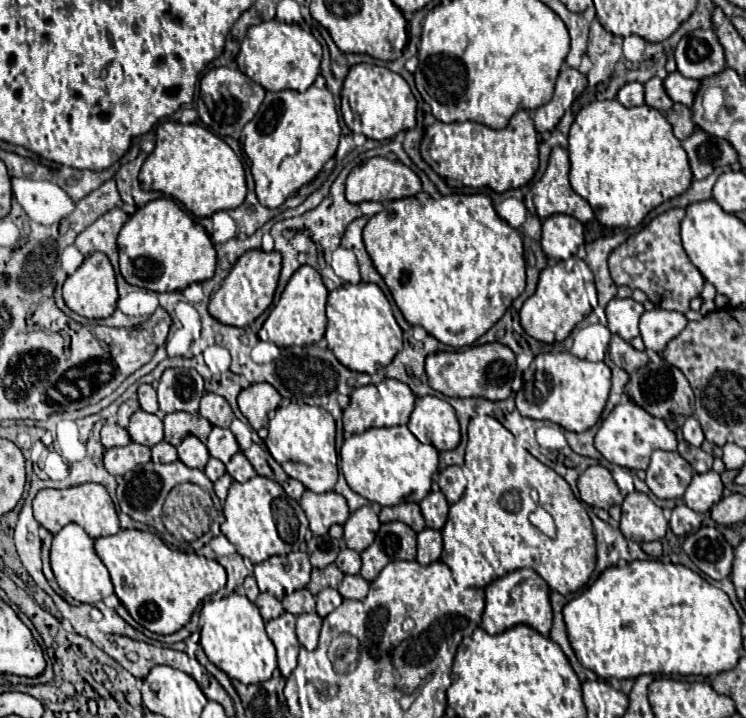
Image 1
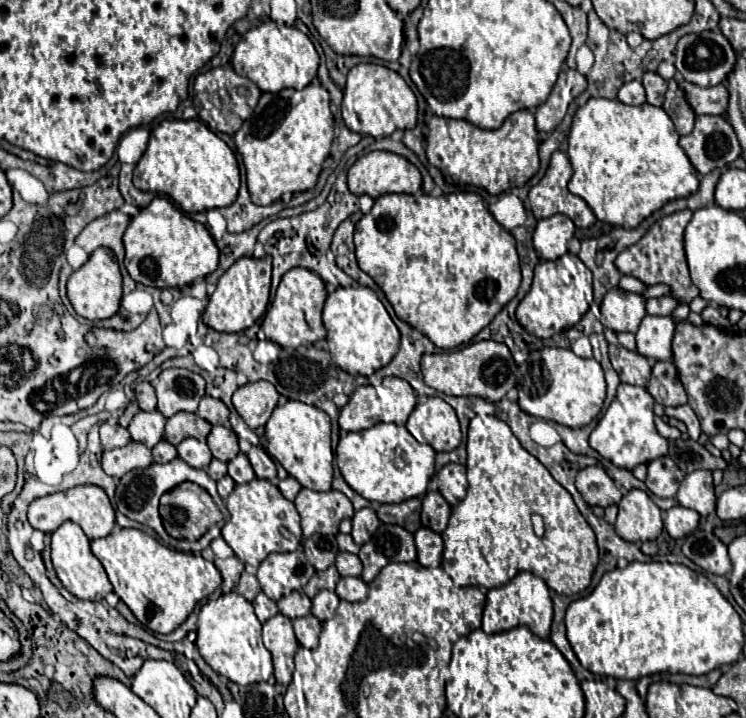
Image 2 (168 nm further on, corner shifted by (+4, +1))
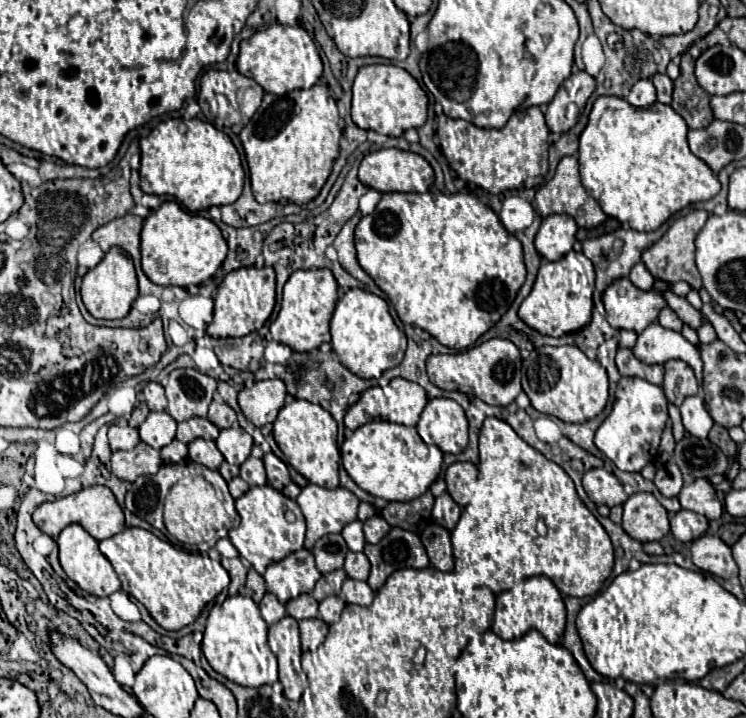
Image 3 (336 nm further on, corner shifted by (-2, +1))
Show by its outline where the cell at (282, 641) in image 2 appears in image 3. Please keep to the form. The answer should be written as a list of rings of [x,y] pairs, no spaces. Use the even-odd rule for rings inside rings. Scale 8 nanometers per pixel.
[[[284,617],[278,623],[270,625],[268,643],[272,653],[278,659],[280,683],[284,685],[284,695],[290,701],[298,701],[306,689],[306,673],[300,665],[300,637],[298,623],[292,617]]]

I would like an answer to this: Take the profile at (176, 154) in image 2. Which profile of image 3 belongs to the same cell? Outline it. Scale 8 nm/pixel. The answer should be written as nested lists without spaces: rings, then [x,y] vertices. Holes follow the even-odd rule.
[[[168,119],[162,121],[148,137],[140,141],[140,187],[144,193],[154,195],[170,195],[176,201],[180,201],[188,211],[202,211],[212,205],[230,205],[234,203],[244,187],[244,169],[238,155],[238,149],[230,141],[230,137],[222,131],[218,131],[208,121],[200,119],[188,119],[186,131],[182,133],[180,127],[182,119]]]

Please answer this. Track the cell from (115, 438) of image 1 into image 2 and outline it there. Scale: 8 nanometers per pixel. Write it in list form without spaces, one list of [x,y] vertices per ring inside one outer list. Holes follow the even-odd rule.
[[[102,423],[100,425],[100,441],[102,441],[102,447],[104,449],[116,449],[116,447],[128,445],[132,439],[130,439],[128,429],[124,429],[120,425]]]

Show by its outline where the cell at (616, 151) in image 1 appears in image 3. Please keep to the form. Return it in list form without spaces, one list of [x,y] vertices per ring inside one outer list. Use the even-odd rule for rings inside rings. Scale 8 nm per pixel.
[[[598,97],[588,115],[588,125],[580,135],[578,163],[582,187],[598,201],[608,217],[628,223],[636,231],[658,229],[672,213],[686,205],[708,201],[720,189],[712,169],[690,151],[686,133],[686,121],[670,105],[652,103],[652,107],[634,107],[620,97]]]

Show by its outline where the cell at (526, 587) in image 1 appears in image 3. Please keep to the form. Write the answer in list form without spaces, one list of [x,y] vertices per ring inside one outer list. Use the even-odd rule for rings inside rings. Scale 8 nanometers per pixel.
[[[532,577],[520,585],[514,585],[510,591],[504,591],[496,599],[496,613],[492,631],[502,639],[518,639],[526,631],[540,631],[552,644],[560,644],[560,637],[566,625],[566,609],[560,591],[548,577]]]

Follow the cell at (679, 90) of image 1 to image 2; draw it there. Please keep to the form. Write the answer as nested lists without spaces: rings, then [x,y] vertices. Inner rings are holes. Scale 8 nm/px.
[[[680,79],[680,87],[686,91],[686,99],[696,111],[696,115],[726,115],[728,109],[728,89],[726,85],[716,87],[698,87]]]

